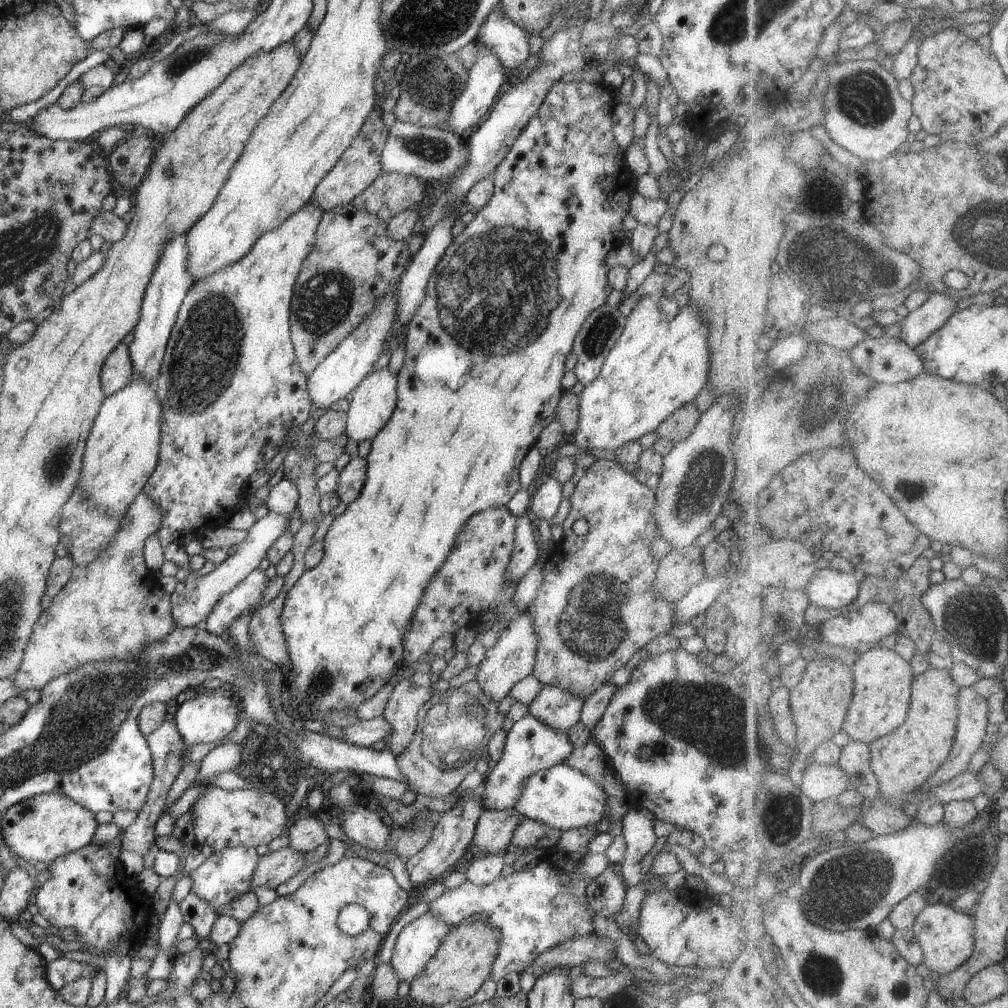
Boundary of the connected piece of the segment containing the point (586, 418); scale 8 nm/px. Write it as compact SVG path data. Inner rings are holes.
M656 295L644 296L627 317L624 331L610 350L598 378L584 386L584 390L580 392L579 420L572 442L584 450L615 452L626 442L640 441L645 434L655 432L672 412L685 403L695 402L708 380L706 336L708 328L690 302L673 317L657 305Z

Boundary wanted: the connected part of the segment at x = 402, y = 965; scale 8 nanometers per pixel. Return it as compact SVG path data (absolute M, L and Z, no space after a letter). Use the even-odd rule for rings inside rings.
M426 912L405 926L396 938L390 964L400 982L412 982L440 948L452 926L444 918Z

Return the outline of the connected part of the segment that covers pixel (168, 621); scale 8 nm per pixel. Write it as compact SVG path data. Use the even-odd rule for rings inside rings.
M144 490L132 500L122 519L122 528L118 530L116 538L104 552L91 564L84 566L74 565L72 576L68 583L52 597L49 608L40 614L35 623L30 641L26 644L20 670L13 677L16 697L20 697L28 690L42 690L48 682L52 682L58 676L64 676L72 670L82 668L88 662L104 662L104 660L132 660L136 654L140 654L146 646L156 644L164 640L170 632L178 628L178 624L172 618L171 595L162 590L159 572L151 572L145 566L143 556L146 538L156 533L162 524L162 512L160 508L148 498Z

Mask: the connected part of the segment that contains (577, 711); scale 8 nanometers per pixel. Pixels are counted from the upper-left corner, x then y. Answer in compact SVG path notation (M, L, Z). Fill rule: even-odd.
M548 684L530 702L528 714L550 728L567 732L580 721L582 708L587 698L588 696L584 696L584 694L576 696L558 686Z

